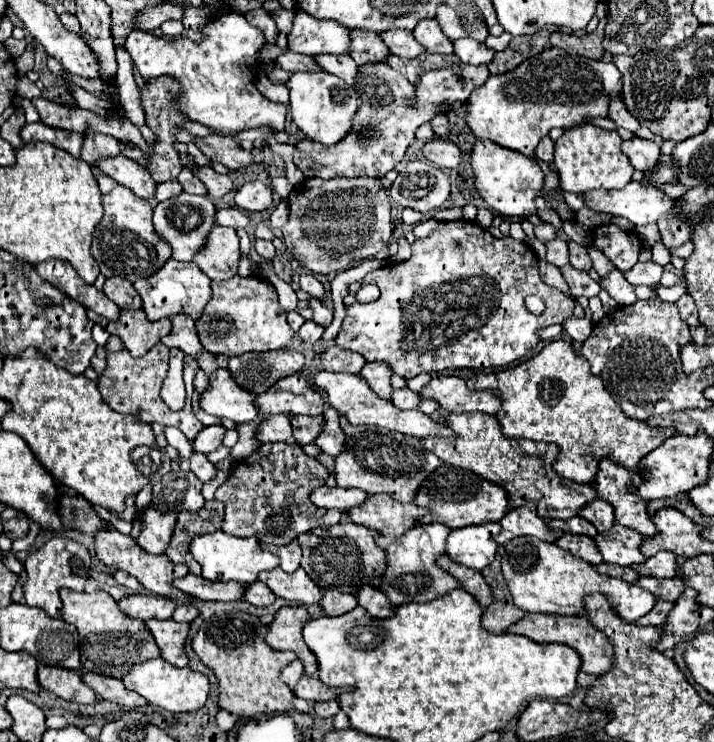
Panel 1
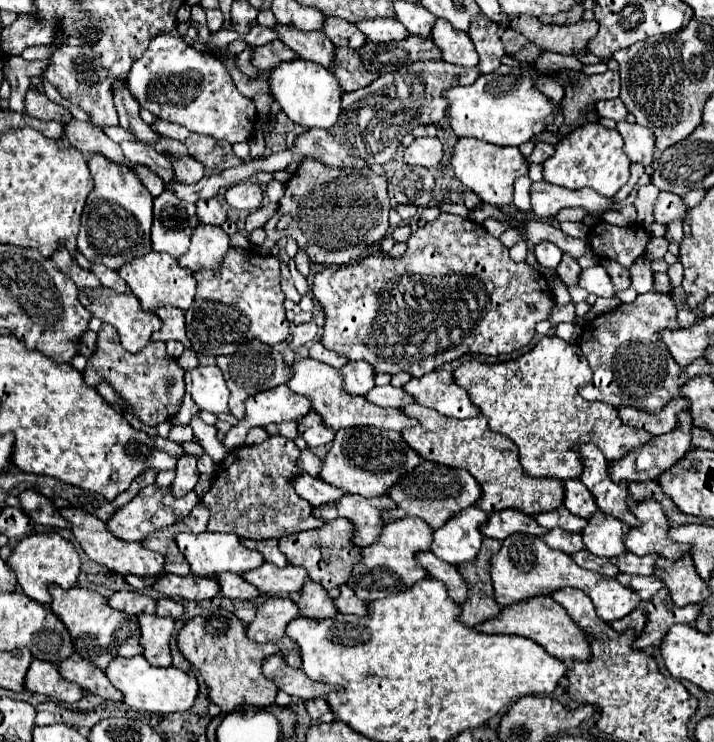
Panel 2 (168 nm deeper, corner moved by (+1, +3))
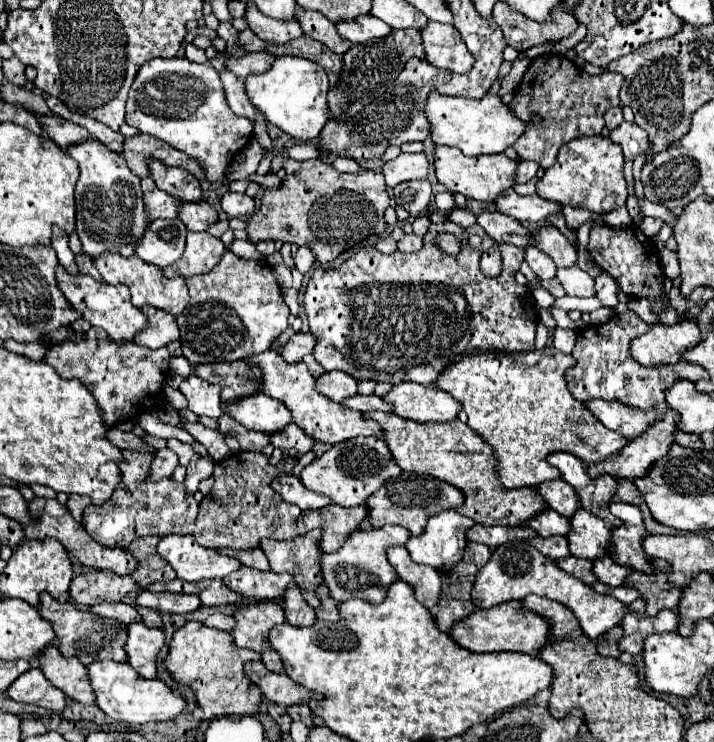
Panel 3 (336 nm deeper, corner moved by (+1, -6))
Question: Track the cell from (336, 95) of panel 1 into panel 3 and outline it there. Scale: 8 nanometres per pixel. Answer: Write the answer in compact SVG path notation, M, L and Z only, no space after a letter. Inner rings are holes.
M288 55L278 57L276 63L266 73L246 77L248 99L264 113L264 117L270 123L302 141L316 139L326 121L330 119L330 107L326 99L328 89L330 85L326 71L320 65L300 57L292 59Z

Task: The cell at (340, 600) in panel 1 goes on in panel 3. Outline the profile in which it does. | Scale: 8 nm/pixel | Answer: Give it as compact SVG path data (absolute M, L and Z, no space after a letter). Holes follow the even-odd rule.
M296 585L288 587L288 593L284 593L284 609L286 609L286 621L290 625L312 627L316 623L316 611L304 601Z

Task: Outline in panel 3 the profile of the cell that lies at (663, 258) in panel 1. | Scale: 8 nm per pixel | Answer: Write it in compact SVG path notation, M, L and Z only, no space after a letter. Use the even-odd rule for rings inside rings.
M664 249L664 251L660 253L660 263L662 263L664 275L666 275L668 279L674 279L674 277L678 277L678 275L680 275L678 257L676 257L676 253L674 253L674 251L670 251L670 249Z

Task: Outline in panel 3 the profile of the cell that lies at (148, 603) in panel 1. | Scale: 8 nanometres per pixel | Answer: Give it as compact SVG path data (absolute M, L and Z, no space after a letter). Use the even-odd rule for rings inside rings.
M100 603L100 605L94 605L90 611L94 615L100 615L100 617L118 619L122 623L142 621L142 615L136 611L136 607L134 605L126 605L126 603Z

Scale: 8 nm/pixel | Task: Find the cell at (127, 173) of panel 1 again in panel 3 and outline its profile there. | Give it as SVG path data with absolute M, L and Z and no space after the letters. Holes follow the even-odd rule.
M38 117L40 119L40 125L44 127L46 135L56 143L60 145L60 149L68 151L66 147L72 147L72 145L78 145L86 139L94 139L84 127L72 123L72 121L66 121L66 119L60 119L60 117Z

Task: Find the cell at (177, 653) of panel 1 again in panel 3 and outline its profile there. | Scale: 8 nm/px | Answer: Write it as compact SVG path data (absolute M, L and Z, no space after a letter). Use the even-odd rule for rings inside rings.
M144 623L128 625L128 663L132 663L132 667L136 667L140 675L144 675L144 679L156 677L156 659L160 649L164 647L164 641L166 635L162 629L150 629Z

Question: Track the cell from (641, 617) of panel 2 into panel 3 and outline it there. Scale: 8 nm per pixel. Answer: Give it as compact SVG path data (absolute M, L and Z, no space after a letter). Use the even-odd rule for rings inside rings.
M620 625L614 627L612 631L600 635L598 641L596 641L598 643L598 653L610 655L610 657L618 657L618 643L620 643L622 635L624 635L624 629Z

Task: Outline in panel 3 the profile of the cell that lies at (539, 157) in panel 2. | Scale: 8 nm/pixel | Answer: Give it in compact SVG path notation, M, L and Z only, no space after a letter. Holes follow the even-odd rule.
M520 161L518 165L518 171L516 171L516 183L526 183L530 181L532 177L536 177L540 165L534 163L534 161Z

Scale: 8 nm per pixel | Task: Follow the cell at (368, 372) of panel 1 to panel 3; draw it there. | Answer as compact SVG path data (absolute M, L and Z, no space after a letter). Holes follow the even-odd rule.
M330 371L316 379L316 389L328 399L342 403L344 399L358 395L358 381L344 371Z

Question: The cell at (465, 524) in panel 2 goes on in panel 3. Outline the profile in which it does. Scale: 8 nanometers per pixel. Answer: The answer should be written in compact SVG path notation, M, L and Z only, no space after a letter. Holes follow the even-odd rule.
M444 511L428 521L424 535L412 537L406 543L410 557L416 563L442 569L458 563L464 557L468 545L466 533L474 527L474 521L458 511Z

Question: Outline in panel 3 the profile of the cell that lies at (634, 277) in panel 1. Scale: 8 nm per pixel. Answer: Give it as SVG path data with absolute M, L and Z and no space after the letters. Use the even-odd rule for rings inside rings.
M602 273L596 277L596 297L604 303L604 307L618 305L618 283L612 275Z

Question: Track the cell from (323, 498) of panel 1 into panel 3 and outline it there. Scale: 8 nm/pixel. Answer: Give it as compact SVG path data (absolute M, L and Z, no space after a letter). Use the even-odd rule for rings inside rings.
M280 475L278 479L274 479L272 487L288 501L288 503L294 503L298 505L300 509L320 509L320 507L326 507L330 505L332 501L326 497L326 495L320 495L320 493L314 493L314 491L308 491L298 477L294 475Z

